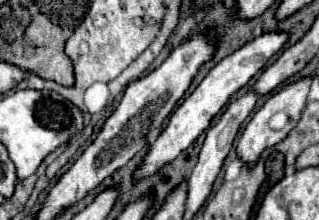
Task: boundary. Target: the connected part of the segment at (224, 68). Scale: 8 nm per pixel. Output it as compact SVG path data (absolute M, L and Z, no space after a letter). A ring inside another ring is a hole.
M268 31L268 33L262 33L260 37L248 41L246 45L242 45L238 51L234 51L232 55L224 57L220 63L216 63L208 75L204 77L204 81L176 107L176 111L172 113L172 117L168 119L164 131L158 135L158 139L150 145L150 151L148 155L144 157L144 163L142 167L136 171L136 179L140 177L148 177L152 175L158 167L174 161L186 147L190 147L196 137L206 131L210 127L210 121L214 119L216 113L222 111L222 107L232 99L232 95L236 95L244 85L248 85L248 81L260 73L260 69L268 63L268 59L278 53L284 43L290 39L288 33L284 31Z

